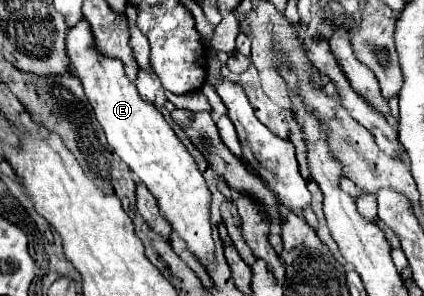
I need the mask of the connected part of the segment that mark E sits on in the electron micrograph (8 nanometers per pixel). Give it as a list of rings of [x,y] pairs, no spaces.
[[[87,21],[69,29],[67,55],[77,75],[81,77],[85,95],[95,109],[97,121],[101,123],[109,145],[147,185],[173,231],[185,241],[189,253],[199,261],[205,273],[209,273],[207,263],[215,259],[215,241],[211,237],[209,213],[211,191],[207,189],[203,175],[197,171],[193,157],[187,153],[185,145],[177,139],[175,131],[155,109],[155,105],[145,103],[139,97],[135,85],[125,77],[123,63],[119,59],[105,59],[97,53]]]

